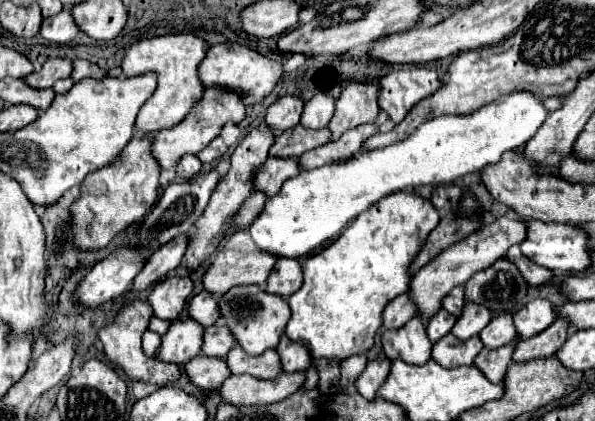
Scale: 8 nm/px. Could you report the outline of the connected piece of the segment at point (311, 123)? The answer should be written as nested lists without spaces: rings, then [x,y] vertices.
[[[316,94],[306,102],[300,124],[308,128],[322,128],[328,126],[332,114],[334,114],[334,98],[328,94]]]

